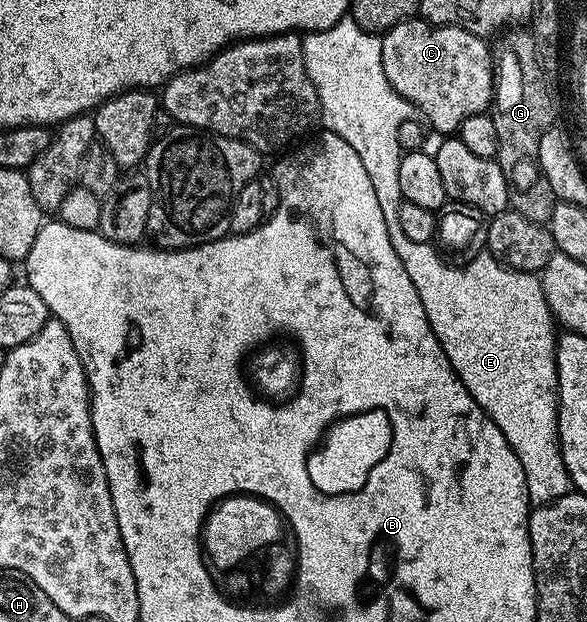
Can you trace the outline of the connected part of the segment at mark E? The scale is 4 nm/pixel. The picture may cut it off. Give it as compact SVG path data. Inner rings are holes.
M347 17L336 21L336 25L332 25L323 31L311 31L303 34L302 52L304 53L304 69L308 69L308 77L312 81L312 85L316 85L320 119L323 124L326 122L324 124L325 130L344 137L344 141L348 141L348 145L352 145L352 149L356 149L357 155L360 156L360 162L364 165L364 169L372 181L372 189L376 189L376 198L380 201L380 209L384 212L384 225L388 225L388 237L392 241L392 249L396 249L396 257L400 257L400 261L404 261L404 269L407 271L408 277L412 277L412 285L416 285L416 293L420 293L420 301L424 301L424 313L432 325L432 333L436 333L436 337L440 341L452 369L458 374L460 381L476 401L476 405L480 405L480 409L484 409L484 413L494 422L496 429L500 429L500 433L504 433L508 445L512 445L512 453L516 453L516 457L520 457L520 465L524 465L524 481L528 481L528 497L531 504L534 507L546 507L550 503L555 503L560 497L571 494L570 474L564 465L564 457L558 440L558 345L556 342L556 330L554 331L556 323L550 314L548 301L542 292L541 278L532 271L517 271L507 267L506 264L501 263L499 259L494 258L489 253L475 254L473 257L467 258L470 260L463 267L453 267L452 264L445 263L438 256L439 248L434 243L411 241L402 232L400 229L400 205L404 200L400 193L400 161L404 153L400 149L399 134L400 125L404 125L404 121L412 118L412 108L407 99L400 97L400 93L396 93L396 89L392 89L388 77L384 77L382 41L375 32L360 29L360 25L356 25L354 19Z

